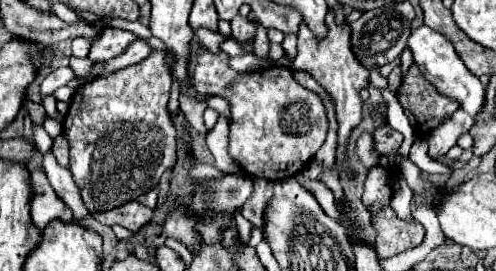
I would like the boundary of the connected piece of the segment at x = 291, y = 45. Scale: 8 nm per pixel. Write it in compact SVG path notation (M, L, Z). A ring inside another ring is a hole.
M286 35L283 42L282 47L284 49L285 54L288 54L290 56L290 68L292 68L292 62L294 61L294 58L297 55L297 36L296 35Z

